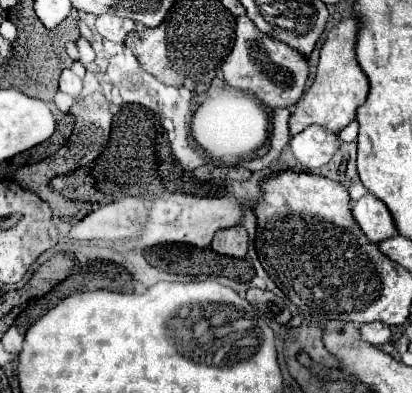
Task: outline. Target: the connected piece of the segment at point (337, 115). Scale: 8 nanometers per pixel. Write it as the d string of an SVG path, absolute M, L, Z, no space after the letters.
M346 18L340 20L326 36L326 42L320 50L320 64L316 78L304 98L294 106L294 112L290 116L290 134L300 134L312 124L324 126L332 134L340 134L342 128L346 128L356 118L356 108L364 104L368 96L368 78L362 72L358 60L356 60L356 38L360 32L360 20L358 18Z

